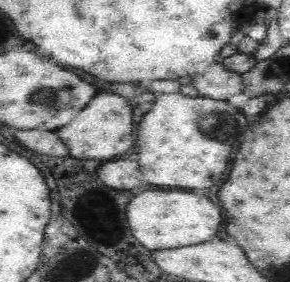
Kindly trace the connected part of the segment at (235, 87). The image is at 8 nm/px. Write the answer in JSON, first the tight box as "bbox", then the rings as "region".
{"bbox":[192,60,243,100],"region":[[[221,60],[210,64],[202,73],[192,75],[193,86],[203,97],[227,100],[243,90],[241,73],[223,65]]]}

